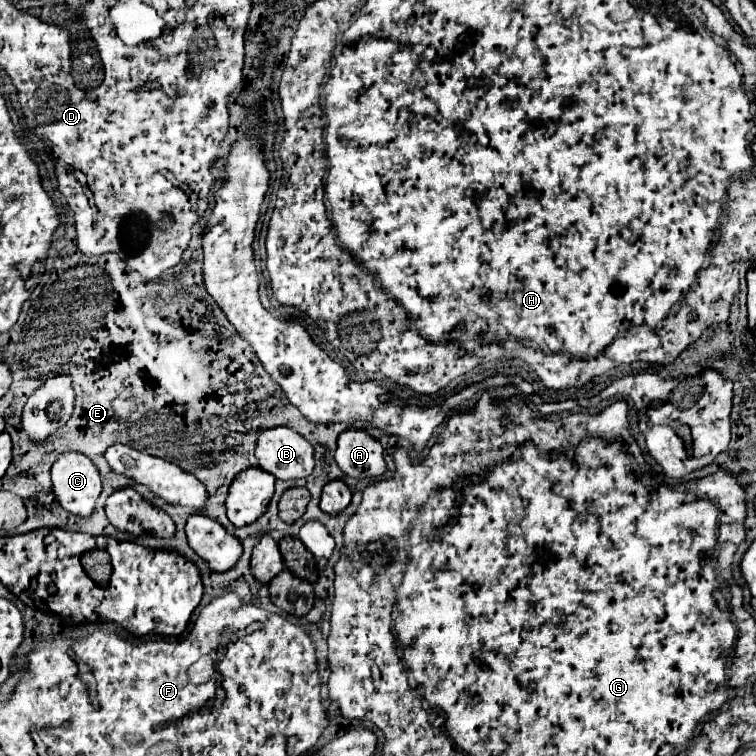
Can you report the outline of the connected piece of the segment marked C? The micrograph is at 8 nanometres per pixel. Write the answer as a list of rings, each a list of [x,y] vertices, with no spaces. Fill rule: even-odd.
[[[80,452],[60,454],[52,466],[54,494],[60,506],[76,516],[88,518],[100,496],[100,472]]]

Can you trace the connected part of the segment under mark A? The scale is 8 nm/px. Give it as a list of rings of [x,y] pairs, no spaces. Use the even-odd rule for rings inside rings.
[[[346,428],[338,436],[336,462],[346,476],[368,478],[386,472],[382,444],[360,428]]]

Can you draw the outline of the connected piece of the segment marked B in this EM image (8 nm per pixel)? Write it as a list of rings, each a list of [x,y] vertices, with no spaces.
[[[270,428],[256,442],[258,466],[278,480],[306,478],[314,470],[314,448],[290,428]]]

